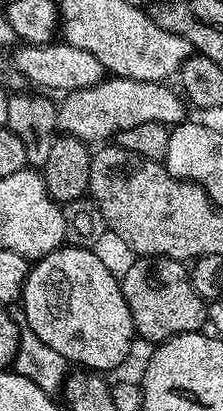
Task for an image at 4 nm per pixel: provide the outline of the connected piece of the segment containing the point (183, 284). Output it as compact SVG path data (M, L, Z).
M138 256L126 268L126 273L121 273L120 283L124 302L128 302L128 310L132 314L135 333L146 340L151 340L151 345L157 346L162 341L179 336L185 332L201 332L207 327L206 310L207 301L202 299L190 281L187 265L180 260L173 260L167 256Z

